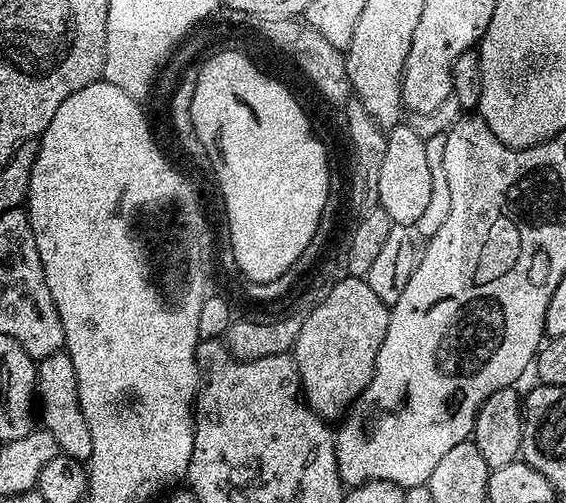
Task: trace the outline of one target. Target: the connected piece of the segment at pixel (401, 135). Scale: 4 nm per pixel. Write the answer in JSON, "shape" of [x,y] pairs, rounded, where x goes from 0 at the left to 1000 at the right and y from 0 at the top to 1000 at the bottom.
{"shape":[[[701,250],[684,264],[682,314],[675,320],[675,346],[668,346],[668,412],[689,425],[694,445],[733,449],[739,433],[760,410],[760,330],[753,322],[753,278],[730,254]]]}

